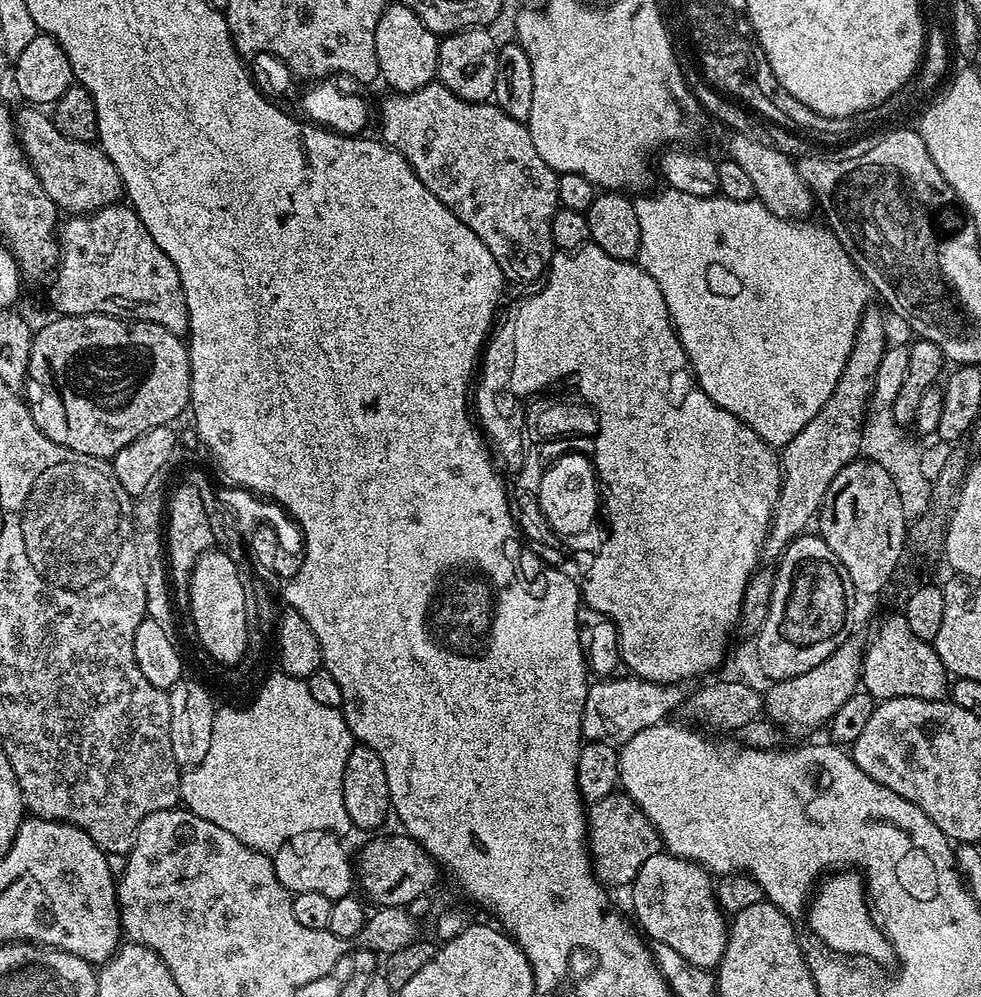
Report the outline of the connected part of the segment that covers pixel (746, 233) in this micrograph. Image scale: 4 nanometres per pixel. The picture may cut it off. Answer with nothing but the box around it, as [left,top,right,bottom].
[635,187,874,446]

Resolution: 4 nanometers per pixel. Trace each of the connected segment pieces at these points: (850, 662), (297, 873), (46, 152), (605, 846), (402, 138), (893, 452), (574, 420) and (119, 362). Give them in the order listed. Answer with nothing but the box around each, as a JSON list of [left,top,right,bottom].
[[764,638,865,728],[272,830,356,901],[14,106,125,216],[587,790,662,889],[379,82,560,284],[860,408,952,522],[508,352,596,457],[26,314,192,458]]

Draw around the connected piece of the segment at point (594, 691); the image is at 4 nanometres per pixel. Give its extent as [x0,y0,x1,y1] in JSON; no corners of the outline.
[581,677,696,744]

